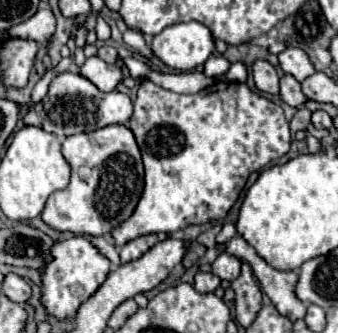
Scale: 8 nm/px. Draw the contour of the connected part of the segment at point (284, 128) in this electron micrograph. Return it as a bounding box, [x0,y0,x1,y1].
[112,78,292,246]

